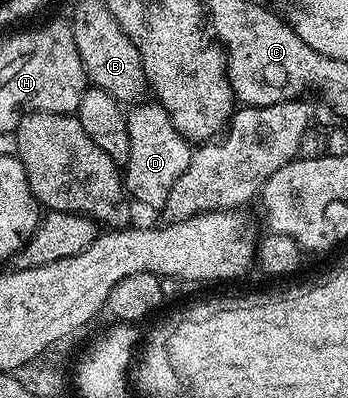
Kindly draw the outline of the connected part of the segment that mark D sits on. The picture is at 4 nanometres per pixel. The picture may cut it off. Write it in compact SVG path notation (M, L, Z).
M139 102L134 105L135 108L126 113L127 125L129 126L129 158L125 165L125 187L129 193L130 199L136 205L144 204L147 208L162 209L169 198L169 190L185 174L185 166L189 166L189 158L193 151L192 145L179 134L179 131L173 126L169 114L158 102Z

